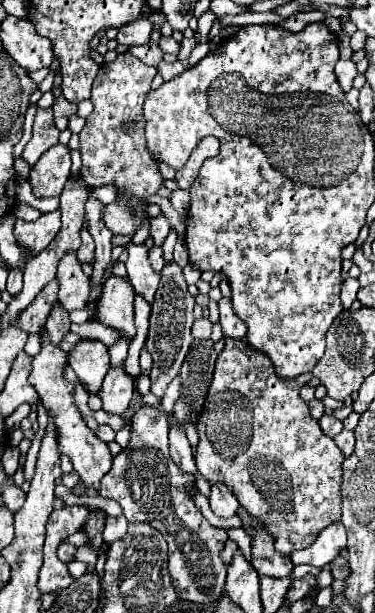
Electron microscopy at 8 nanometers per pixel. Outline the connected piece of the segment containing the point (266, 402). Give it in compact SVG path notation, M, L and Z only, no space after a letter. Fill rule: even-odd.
M223 338L225 348L217 358L211 390L205 408L199 416L199 448L195 462L199 472L209 484L223 482L239 500L243 508L263 518L263 524L275 534L275 548L283 554L307 548L315 542L319 532L331 522L341 518L341 464L343 454L319 428L319 422L309 414L309 402L301 400L299 390L313 376L303 374L297 378L279 378L273 362L251 350L245 340Z

